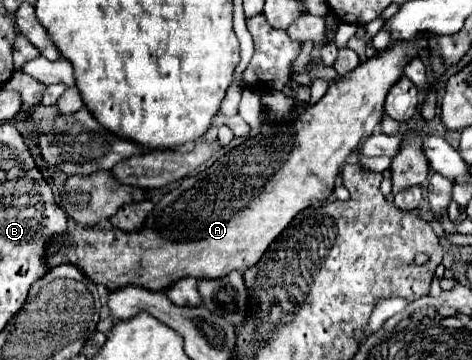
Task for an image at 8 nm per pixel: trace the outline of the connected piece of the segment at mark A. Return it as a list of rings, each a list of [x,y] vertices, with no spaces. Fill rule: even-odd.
[[[419,37],[419,41],[391,41],[389,47],[377,51],[375,57],[359,63],[351,73],[347,73],[345,77],[339,77],[337,81],[331,81],[329,83],[329,89],[327,93],[311,107],[307,107],[307,111],[303,115],[299,115],[295,121],[279,121],[279,123],[265,123],[265,127],[255,135],[255,137],[249,137],[245,143],[241,143],[239,147],[231,149],[229,153],[225,153],[223,157],[219,157],[211,167],[207,167],[203,173],[199,175],[193,175],[193,177],[185,177],[181,181],[181,185],[177,189],[173,189],[171,193],[167,193],[157,205],[155,209],[149,213],[147,221],[145,221],[145,227],[141,231],[133,231],[133,233],[127,233],[127,231],[121,231],[121,229],[75,229],[71,227],[67,233],[63,235],[57,235],[49,247],[47,247],[47,263],[49,267],[57,267],[61,263],[73,263],[77,267],[83,269],[83,273],[95,281],[95,283],[103,283],[107,289],[119,289],[119,287],[125,287],[125,285],[137,285],[137,287],[145,287],[145,289],[151,289],[151,291],[163,291],[167,289],[173,281],[177,281],[179,277],[207,277],[207,279],[215,279],[215,277],[225,277],[227,273],[231,273],[233,269],[245,273],[251,265],[255,265],[255,261],[259,261],[259,257],[263,257],[263,253],[267,251],[267,245],[271,245],[271,241],[275,241],[275,237],[279,237],[279,233],[293,221],[293,217],[311,207],[311,205],[321,205],[331,193],[333,193],[333,185],[335,185],[335,179],[339,175],[339,167],[347,161],[347,157],[357,149],[357,145],[373,135],[373,133],[379,133],[381,129],[381,117],[383,117],[383,103],[385,103],[385,97],[389,93],[389,89],[403,77],[403,69],[405,65],[421,53],[421,41],[427,39],[427,37]]]

